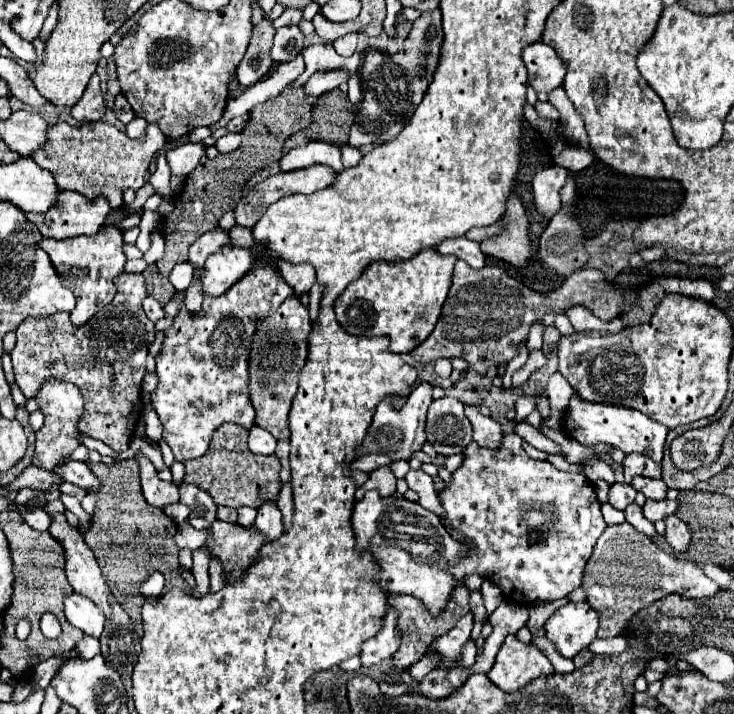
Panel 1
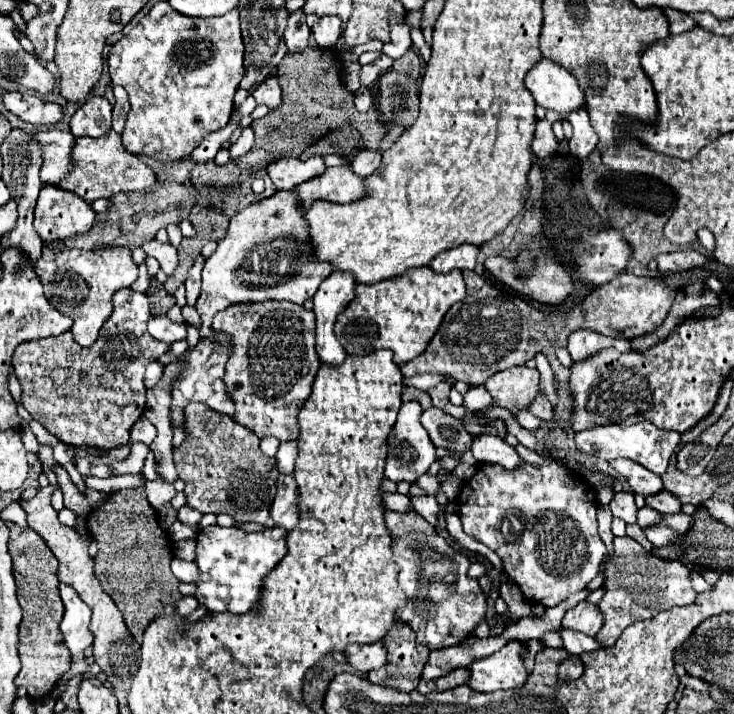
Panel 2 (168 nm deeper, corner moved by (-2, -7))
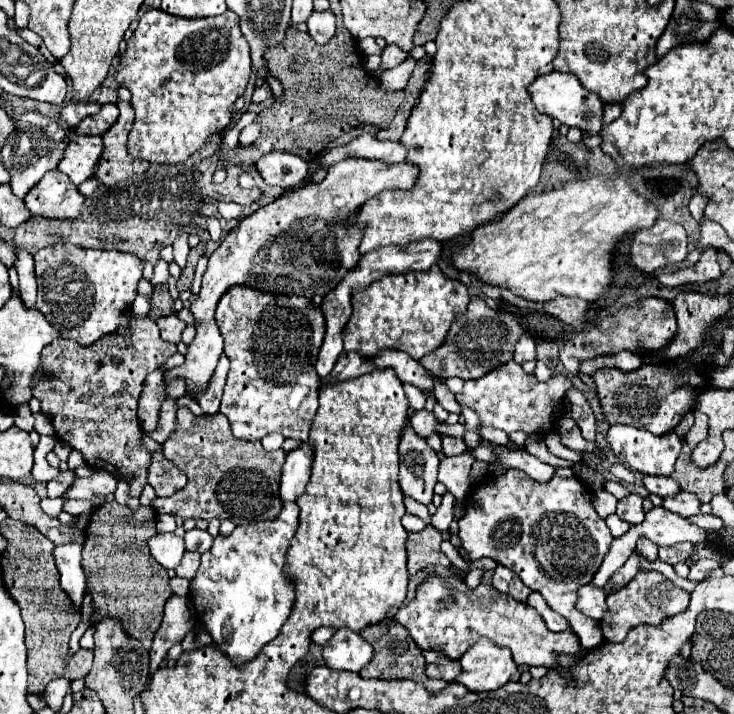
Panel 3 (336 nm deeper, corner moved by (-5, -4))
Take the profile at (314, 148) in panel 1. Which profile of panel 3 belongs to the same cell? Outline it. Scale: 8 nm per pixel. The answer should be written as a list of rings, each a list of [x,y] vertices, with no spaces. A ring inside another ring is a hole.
[[[269,152],[255,162],[255,168],[267,184],[287,190],[297,188],[309,178],[309,164],[303,158],[287,152]]]

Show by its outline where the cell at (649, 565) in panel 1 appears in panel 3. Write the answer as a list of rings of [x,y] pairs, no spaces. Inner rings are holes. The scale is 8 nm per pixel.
[[[639,572],[627,586],[607,596],[607,612],[601,620],[601,632],[607,642],[621,642],[629,634],[629,630],[649,624],[659,626],[665,618],[675,616],[679,612],[685,612],[689,606],[689,592],[683,588],[677,588],[671,580],[661,576],[659,572]]]

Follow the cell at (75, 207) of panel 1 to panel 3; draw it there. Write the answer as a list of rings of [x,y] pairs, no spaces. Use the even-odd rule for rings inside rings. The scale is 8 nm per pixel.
[[[51,170],[47,172],[25,196],[25,206],[31,210],[35,216],[45,216],[45,218],[77,218],[83,206],[83,196],[77,192],[77,186],[71,184],[71,180],[59,172]]]

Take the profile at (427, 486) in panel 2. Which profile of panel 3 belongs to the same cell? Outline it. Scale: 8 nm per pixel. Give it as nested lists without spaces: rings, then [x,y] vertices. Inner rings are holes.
[[[463,452],[459,456],[443,458],[439,464],[439,482],[447,486],[447,490],[455,498],[465,498],[469,492],[469,470],[473,466],[475,458],[469,452]]]

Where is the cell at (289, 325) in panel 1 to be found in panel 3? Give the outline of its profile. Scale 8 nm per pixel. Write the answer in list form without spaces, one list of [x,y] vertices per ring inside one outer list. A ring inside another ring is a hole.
[[[237,284],[221,296],[215,318],[231,362],[219,412],[229,418],[233,434],[241,440],[261,440],[269,432],[281,432],[285,438],[307,442],[319,396],[313,364],[325,336],[321,308],[305,296],[281,296]]]

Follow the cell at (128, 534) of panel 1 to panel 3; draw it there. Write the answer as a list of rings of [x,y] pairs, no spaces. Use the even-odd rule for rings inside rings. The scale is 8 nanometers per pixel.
[[[111,500],[93,510],[83,546],[87,594],[93,598],[91,622],[103,620],[103,616],[117,618],[121,620],[123,630],[145,648],[151,648],[163,618],[163,606],[173,596],[167,570],[153,560],[147,548],[147,540],[155,532],[155,512],[151,508],[139,506],[137,510],[131,510],[129,506]]]

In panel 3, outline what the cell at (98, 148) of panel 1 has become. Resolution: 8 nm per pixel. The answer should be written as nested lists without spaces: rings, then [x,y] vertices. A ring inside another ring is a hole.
[[[117,100],[117,106],[121,110],[119,120],[103,134],[105,152],[93,174],[95,180],[99,180],[101,184],[107,184],[107,186],[113,186],[119,180],[125,180],[129,176],[143,174],[149,168],[147,160],[137,160],[127,154],[127,136],[131,132],[131,124],[133,124],[131,102]]]

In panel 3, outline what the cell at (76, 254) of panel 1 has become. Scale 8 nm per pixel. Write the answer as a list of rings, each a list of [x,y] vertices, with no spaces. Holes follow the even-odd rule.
[[[57,244],[41,248],[33,260],[39,284],[37,310],[59,330],[61,338],[91,346],[109,332],[129,326],[125,310],[133,304],[143,274],[143,262],[137,256],[117,250],[85,250],[73,244]]]

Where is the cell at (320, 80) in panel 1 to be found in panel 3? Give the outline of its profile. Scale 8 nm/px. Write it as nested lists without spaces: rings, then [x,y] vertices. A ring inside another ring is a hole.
[[[387,44],[385,48],[383,48],[383,66],[385,66],[385,70],[389,70],[389,68],[395,68],[397,64],[401,64],[405,58],[407,58],[407,54],[397,46],[397,44]]]

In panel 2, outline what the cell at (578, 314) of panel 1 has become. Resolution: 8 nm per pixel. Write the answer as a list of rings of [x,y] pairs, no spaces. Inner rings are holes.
[[[572,331],[568,337],[568,351],[572,361],[582,361],[606,347],[614,347],[618,351],[630,351],[628,339],[610,339],[606,335],[598,335],[596,331]]]

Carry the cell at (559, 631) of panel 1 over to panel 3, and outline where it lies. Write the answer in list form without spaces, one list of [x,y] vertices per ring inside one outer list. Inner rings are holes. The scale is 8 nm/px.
[[[587,584],[587,586],[581,586],[577,590],[577,610],[583,612],[585,616],[593,618],[593,620],[601,620],[605,610],[607,610],[607,604],[605,604],[605,590],[603,588],[597,588],[593,584]]]

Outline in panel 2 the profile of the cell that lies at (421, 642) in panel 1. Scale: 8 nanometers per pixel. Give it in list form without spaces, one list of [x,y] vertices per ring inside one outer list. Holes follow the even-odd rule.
[[[402,621],[388,631],[384,645],[388,649],[388,665],[386,669],[370,671],[368,679],[396,691],[414,691],[418,687],[422,667],[428,661],[430,649],[422,643],[418,645],[412,627]]]

